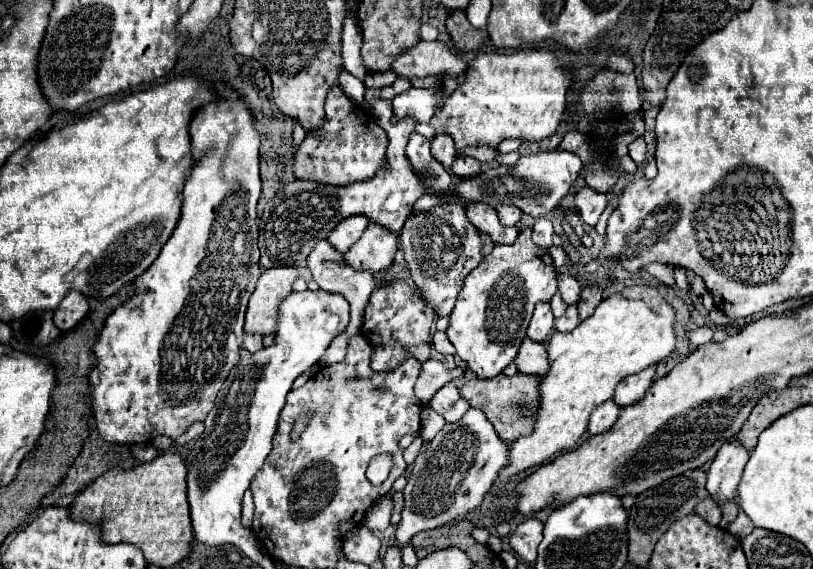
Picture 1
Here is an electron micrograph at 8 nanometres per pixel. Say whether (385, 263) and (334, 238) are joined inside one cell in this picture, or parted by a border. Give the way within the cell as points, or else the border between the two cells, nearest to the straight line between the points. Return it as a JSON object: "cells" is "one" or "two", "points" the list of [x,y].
{"cells":"two","points":[[344,254],[349,249],[352,249],[353,245],[357,244],[357,241],[361,240],[370,222]]}

